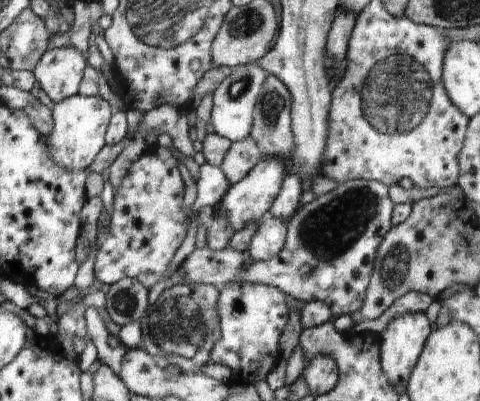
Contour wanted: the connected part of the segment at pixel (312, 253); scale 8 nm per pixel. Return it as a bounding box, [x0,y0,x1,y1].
[237,179,395,317]

